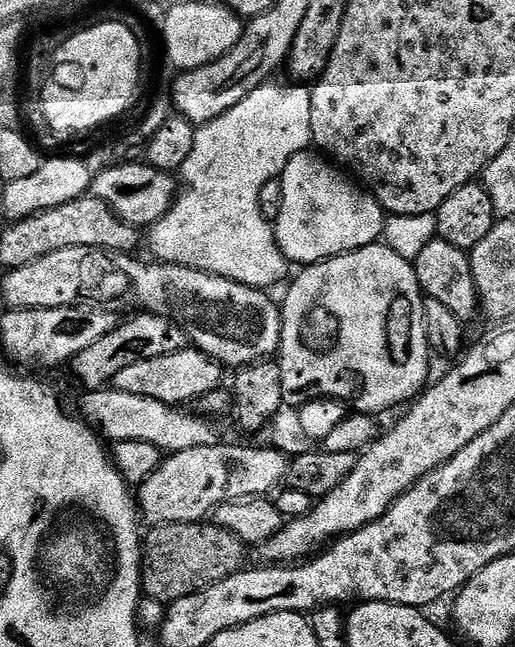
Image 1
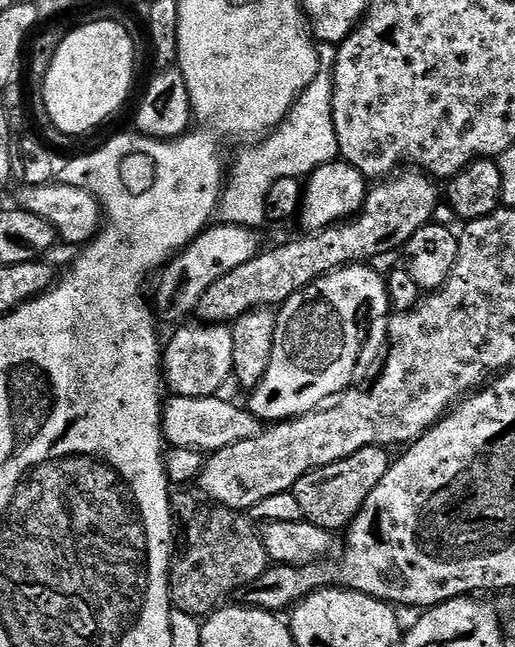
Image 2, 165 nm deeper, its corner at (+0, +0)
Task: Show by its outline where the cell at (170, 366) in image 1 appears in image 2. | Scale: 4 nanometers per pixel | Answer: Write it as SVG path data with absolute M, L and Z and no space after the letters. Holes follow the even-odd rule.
M195 322L180 328L172 341L162 348L162 380L172 396L186 398L215 397L222 382L234 375L234 338L227 324Z

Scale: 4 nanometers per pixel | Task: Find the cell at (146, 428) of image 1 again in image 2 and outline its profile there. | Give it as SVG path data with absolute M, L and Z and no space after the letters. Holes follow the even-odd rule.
M172 396L164 404L162 427L165 441L176 448L193 448L211 454L236 442L253 440L264 430L263 421L245 407L234 402L222 402L220 397L186 398Z

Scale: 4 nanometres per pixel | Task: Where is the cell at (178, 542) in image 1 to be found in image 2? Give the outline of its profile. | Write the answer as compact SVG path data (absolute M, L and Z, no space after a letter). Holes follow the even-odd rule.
M192 490L172 492L174 517L174 551L168 585L172 591L172 607L197 618L207 618L225 603L227 596L235 597L241 588L249 588L270 566L266 546L260 537L260 528L243 511L213 504L211 500Z

